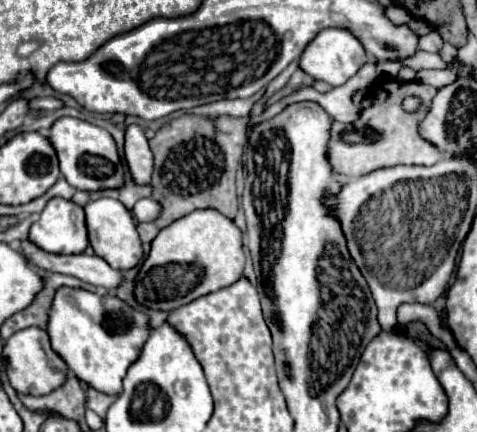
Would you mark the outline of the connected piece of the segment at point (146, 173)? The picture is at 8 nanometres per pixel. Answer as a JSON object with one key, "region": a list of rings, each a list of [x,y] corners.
{"region":[[[129,126],[125,134],[125,160],[137,186],[149,186],[153,176],[153,152],[139,126]]]}

